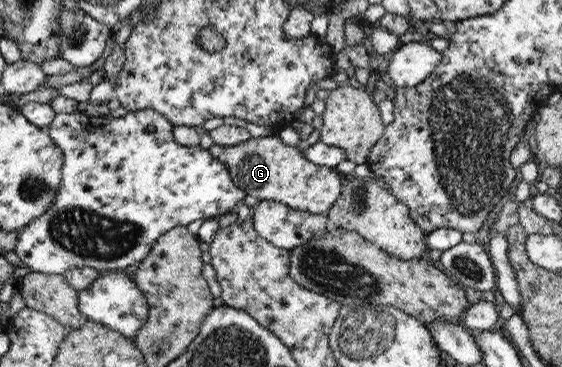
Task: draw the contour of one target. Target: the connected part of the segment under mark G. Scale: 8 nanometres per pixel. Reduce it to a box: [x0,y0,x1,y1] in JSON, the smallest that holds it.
[207,135,344,214]

